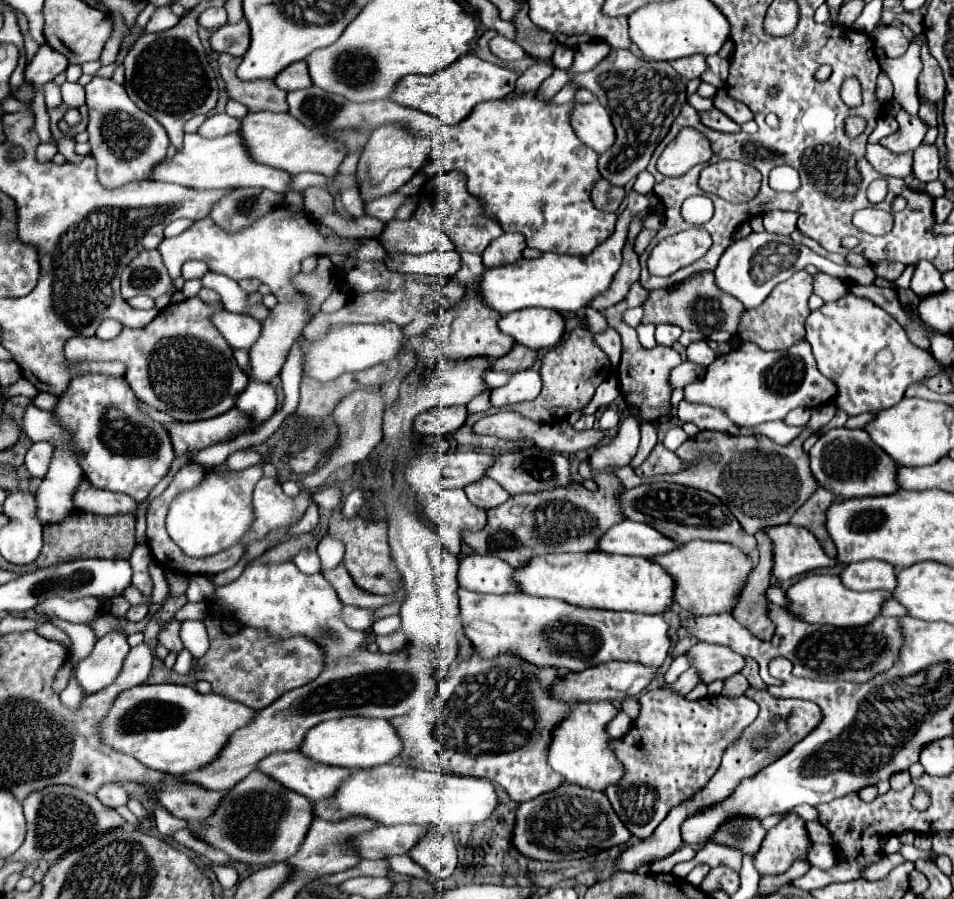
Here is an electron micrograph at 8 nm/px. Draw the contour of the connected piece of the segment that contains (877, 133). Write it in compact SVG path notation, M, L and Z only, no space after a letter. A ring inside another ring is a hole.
M882 116L878 118L878 126L870 134L870 142L880 142L884 136L898 132L898 122L892 116Z

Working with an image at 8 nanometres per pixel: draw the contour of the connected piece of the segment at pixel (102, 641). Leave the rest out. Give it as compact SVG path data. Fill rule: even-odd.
M110 632L98 638L92 654L74 666L74 678L82 692L96 694L110 686L118 678L128 652L130 644L122 632Z

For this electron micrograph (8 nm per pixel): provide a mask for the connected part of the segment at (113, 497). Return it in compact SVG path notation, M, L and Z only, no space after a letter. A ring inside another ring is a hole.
M86 478L80 482L72 500L78 510L90 512L90 514L112 516L112 514L124 514L124 512L134 514L136 512L136 502L130 496L120 494L120 492L94 488Z

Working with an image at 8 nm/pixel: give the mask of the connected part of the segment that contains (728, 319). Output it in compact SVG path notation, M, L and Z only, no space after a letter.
M712 272L692 274L686 280L674 284L672 288L650 290L642 308L644 308L642 324L656 324L656 326L658 324L676 324L682 330L694 330L704 336L710 336L712 332L718 332L718 330L726 330L726 332L734 334L738 328L738 316L744 312L744 306L740 300L722 292L716 286Z

